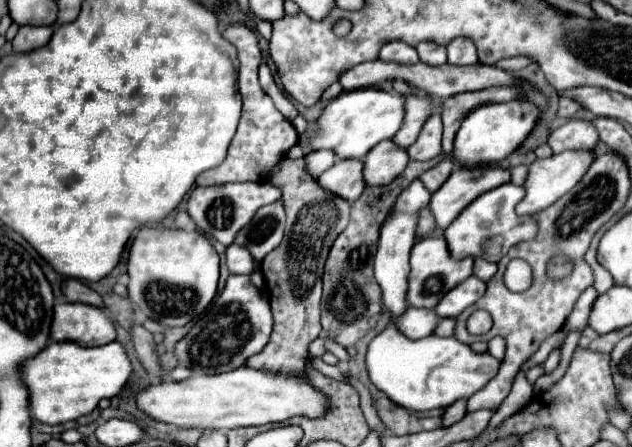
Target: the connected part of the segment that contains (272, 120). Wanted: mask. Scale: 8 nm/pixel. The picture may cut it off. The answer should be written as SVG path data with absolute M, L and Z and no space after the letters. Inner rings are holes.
M233 23L223 31L223 37L233 43L239 51L239 93L243 97L243 113L237 127L237 133L229 145L225 161L209 171L203 171L197 177L197 185L219 185L233 181L261 181L267 179L269 171L285 157L285 153L299 141L297 131L283 115L275 109L273 101L263 93L257 81L257 67L261 65L261 49L257 45L257 35L245 23Z

